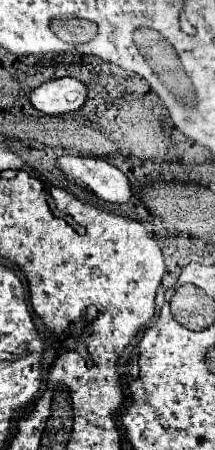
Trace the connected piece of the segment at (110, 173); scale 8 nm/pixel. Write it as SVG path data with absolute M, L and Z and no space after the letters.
M61 155L57 163L71 183L83 185L103 201L119 205L135 203L131 181L123 171L113 167L111 163L97 157L81 157L81 155Z

